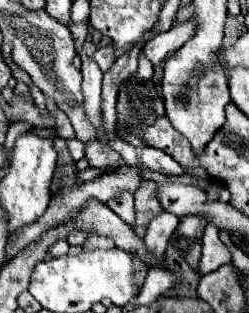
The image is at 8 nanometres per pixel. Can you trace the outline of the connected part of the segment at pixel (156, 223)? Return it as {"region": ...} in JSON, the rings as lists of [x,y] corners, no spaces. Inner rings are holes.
{"region":[[[161,212],[159,216],[155,216],[147,226],[147,234],[145,234],[145,244],[149,244],[149,250],[161,256],[167,248],[169,236],[177,230],[177,226],[179,226],[179,216],[175,214]]]}

